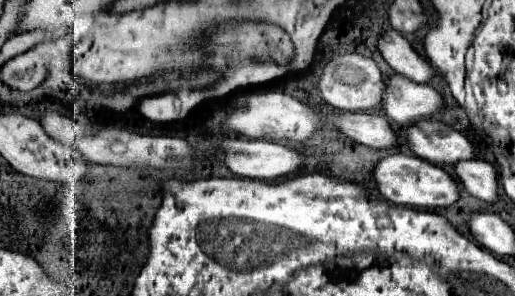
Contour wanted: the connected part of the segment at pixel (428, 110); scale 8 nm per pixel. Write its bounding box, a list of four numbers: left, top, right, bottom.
[382,73,442,125]

